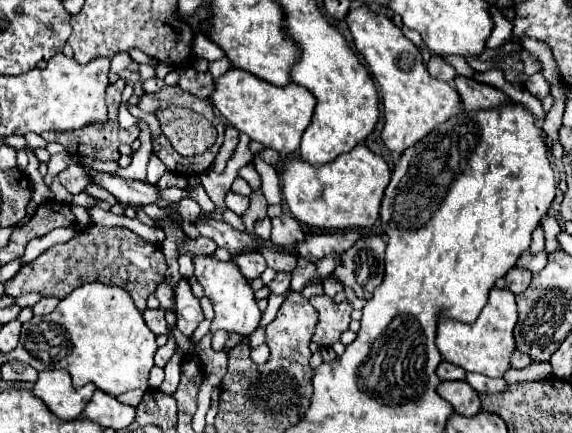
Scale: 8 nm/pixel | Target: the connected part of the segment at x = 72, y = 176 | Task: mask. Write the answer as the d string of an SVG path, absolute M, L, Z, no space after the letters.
M69 165L65 171L59 173L59 179L61 179L63 187L73 195L85 191L85 187L91 183L89 175L83 171L81 165Z

